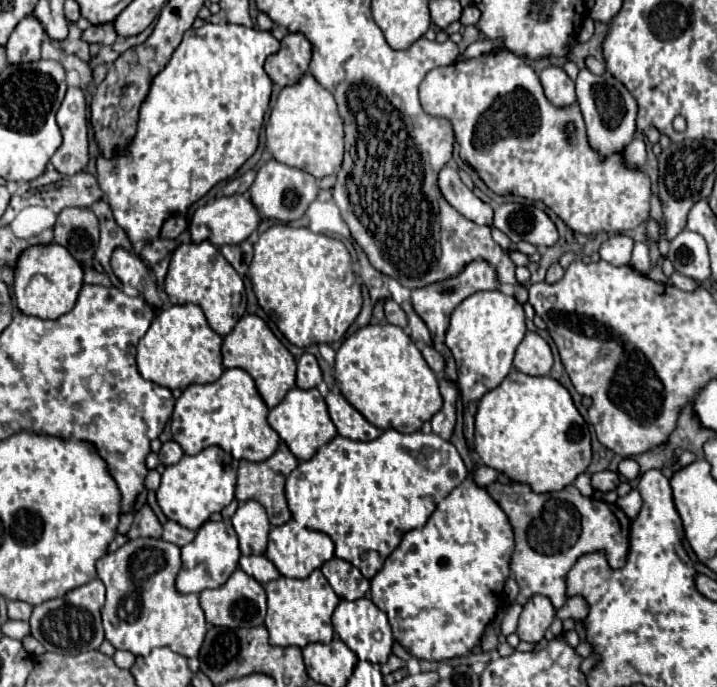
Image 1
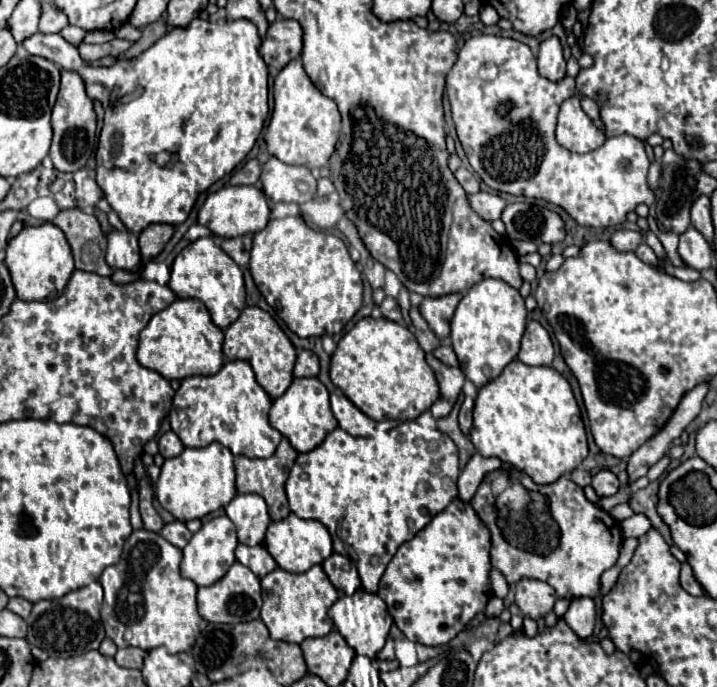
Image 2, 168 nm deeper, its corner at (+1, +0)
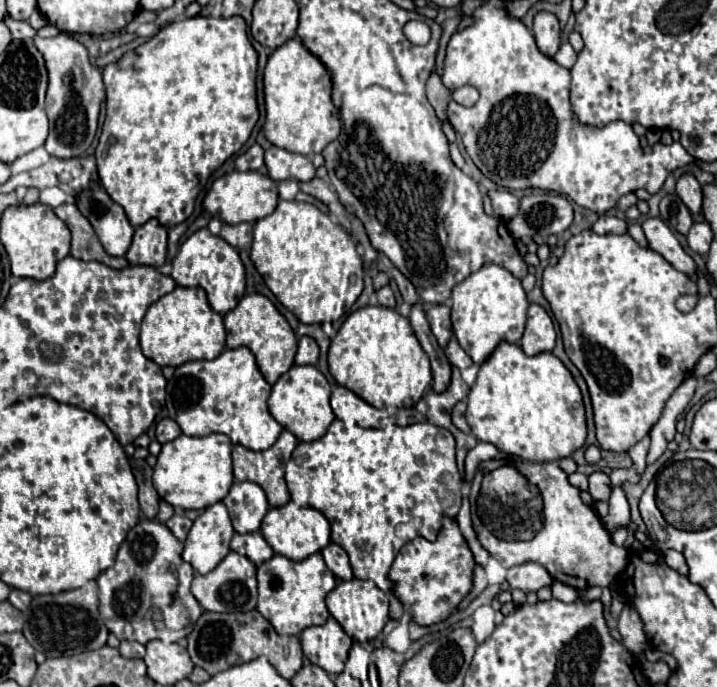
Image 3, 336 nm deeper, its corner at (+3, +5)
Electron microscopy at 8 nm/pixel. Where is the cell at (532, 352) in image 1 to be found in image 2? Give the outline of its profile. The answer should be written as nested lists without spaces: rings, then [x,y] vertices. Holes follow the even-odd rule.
[[[529,321],[523,341],[521,341],[521,351],[517,355],[519,361],[525,365],[551,365],[553,361],[553,341],[547,329],[539,321]]]

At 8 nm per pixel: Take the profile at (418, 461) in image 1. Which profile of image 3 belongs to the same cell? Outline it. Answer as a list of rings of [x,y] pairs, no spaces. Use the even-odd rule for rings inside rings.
[[[333,420],[323,438],[297,444],[289,468],[285,468],[285,478],[287,474],[291,500],[301,508],[323,512],[331,524],[331,540],[349,554],[355,578],[371,580],[383,592],[389,592],[393,586],[387,572],[401,546],[417,536],[435,540],[439,526],[455,518],[461,506],[461,474],[455,464],[455,438],[449,430],[429,422],[365,430],[359,426],[347,428],[341,420]]]

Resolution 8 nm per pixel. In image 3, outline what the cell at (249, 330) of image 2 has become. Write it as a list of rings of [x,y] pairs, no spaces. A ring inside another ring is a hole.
[[[245,294],[239,300],[237,308],[225,314],[225,330],[227,330],[227,348],[247,346],[255,354],[257,366],[269,384],[275,384],[277,378],[293,366],[297,350],[295,332],[269,298],[261,294]]]

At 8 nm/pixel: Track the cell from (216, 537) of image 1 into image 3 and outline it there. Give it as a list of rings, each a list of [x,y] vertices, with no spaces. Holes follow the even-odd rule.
[[[223,502],[209,506],[191,526],[183,560],[193,566],[197,574],[209,574],[229,554],[229,542],[235,530]]]

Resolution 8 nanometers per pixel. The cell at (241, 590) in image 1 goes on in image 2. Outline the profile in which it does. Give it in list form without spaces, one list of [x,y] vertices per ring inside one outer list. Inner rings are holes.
[[[233,563],[231,569],[213,585],[201,587],[197,591],[197,605],[199,613],[209,623],[243,623],[259,619],[261,611],[261,585],[259,577],[245,565]]]

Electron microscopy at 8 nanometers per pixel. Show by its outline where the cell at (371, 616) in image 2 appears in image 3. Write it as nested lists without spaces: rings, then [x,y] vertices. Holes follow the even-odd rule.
[[[357,578],[351,582],[339,582],[335,590],[327,594],[327,608],[331,616],[341,624],[345,634],[357,642],[375,640],[389,620],[389,596],[381,592],[373,582]]]

